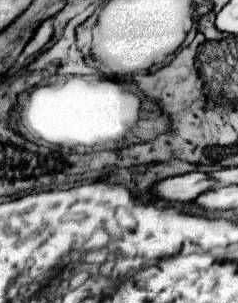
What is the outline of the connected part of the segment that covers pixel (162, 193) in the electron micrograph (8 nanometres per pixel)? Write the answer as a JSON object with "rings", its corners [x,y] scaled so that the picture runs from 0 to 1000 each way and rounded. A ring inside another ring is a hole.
{"rings":[[[794,568],[769,581],[676,594],[668,607],[643,614],[643,634],[660,640],[660,653],[685,653],[710,667],[794,667],[836,640],[887,627],[895,614],[903,614],[903,594],[887,587],[887,574]]]}

